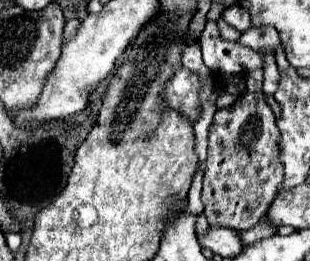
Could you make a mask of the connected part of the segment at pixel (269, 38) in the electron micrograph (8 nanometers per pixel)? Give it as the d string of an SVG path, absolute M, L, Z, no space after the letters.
M270 25L266 27L250 27L248 31L244 31L244 35L240 37L240 43L252 49L270 49L274 51L280 45L280 37L276 33L276 29L272 29Z

